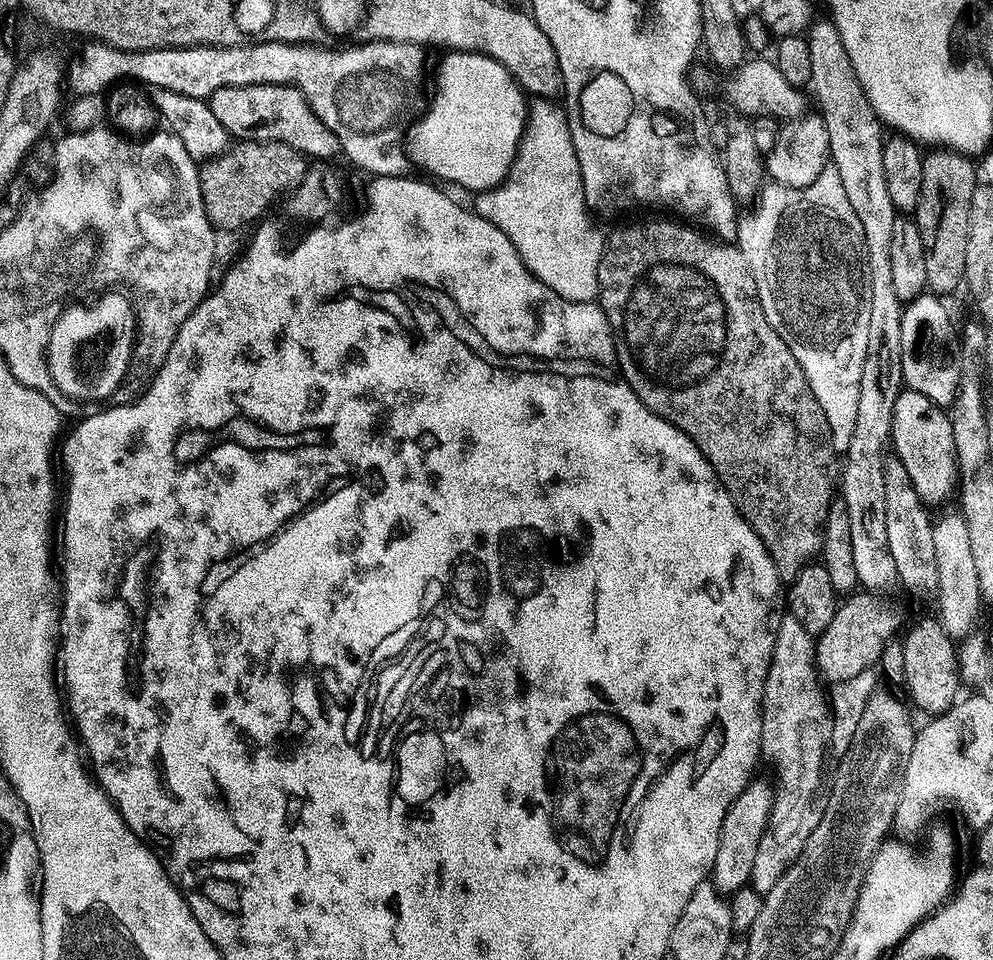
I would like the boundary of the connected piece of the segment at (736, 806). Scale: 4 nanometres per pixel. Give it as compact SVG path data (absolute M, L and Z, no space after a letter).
M756 778L742 790L742 794L738 794L738 798L730 806L722 822L718 854L714 858L710 873L711 881L722 894L737 892L751 881L754 857L758 854L758 842L762 842L762 834L768 829L768 819L775 801L776 788Z

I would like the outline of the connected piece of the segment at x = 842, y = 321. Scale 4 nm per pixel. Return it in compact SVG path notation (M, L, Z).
M830 162L810 187L803 189L805 196L816 209L812 216L780 216L776 208L764 208L757 216L739 217L740 225L735 243L746 258L754 274L756 296L766 314L766 322L774 326L777 334L790 346L790 354L798 358L798 366L810 382L826 422L830 422L830 434L834 450L838 454L848 451L854 434L854 418L858 418L858 386L862 382L862 365L866 362L866 342L870 342L870 306L866 295L866 261L864 258L864 235L862 222L846 198L842 178Z

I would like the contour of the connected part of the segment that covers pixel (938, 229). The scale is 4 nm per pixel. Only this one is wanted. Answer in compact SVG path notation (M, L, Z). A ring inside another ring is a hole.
M940 146L924 156L922 194L914 219L922 230L926 246L926 278L933 293L945 294L965 283L966 242L970 238L970 206L976 185L976 166L973 157Z

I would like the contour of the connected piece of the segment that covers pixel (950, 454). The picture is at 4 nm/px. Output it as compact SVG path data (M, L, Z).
M911 390L898 394L898 402L894 402L890 448L898 463L906 466L906 474L921 500L940 500L957 487L952 422L949 413L941 405L930 402L930 398Z

